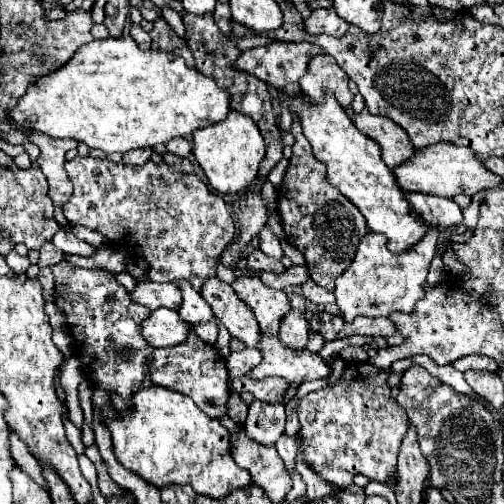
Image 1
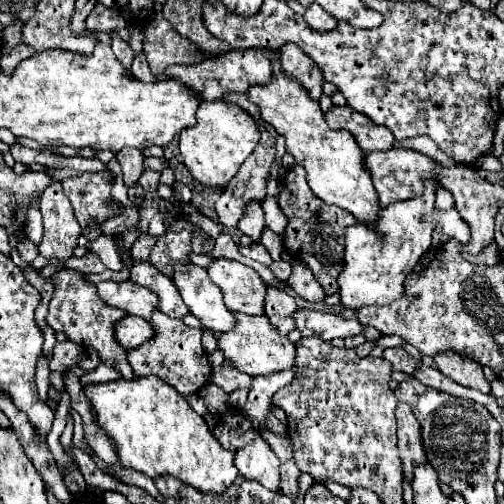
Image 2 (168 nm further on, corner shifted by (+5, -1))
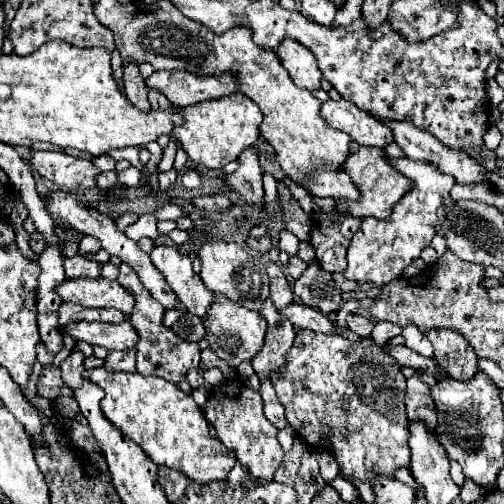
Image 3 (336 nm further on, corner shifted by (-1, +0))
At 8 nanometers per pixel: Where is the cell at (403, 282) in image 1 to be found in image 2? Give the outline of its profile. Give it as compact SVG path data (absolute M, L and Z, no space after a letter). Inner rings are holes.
M425 184L425 194L421 198L411 198L403 202L393 202L379 212L377 230L367 228L365 224L353 224L345 230L345 268L339 274L339 296L341 304L347 310L359 310L361 306L385 306L395 302L405 294L405 278L413 272L419 258L431 246L433 222L423 220L425 214L433 212L435 188Z

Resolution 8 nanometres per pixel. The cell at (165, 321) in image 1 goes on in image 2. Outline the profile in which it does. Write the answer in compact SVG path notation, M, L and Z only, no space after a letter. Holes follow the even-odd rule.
M125 316L121 322L117 322L115 330L117 330L119 344L123 344L127 350L149 342L149 338L153 338L155 334L149 320L133 318L133 316Z

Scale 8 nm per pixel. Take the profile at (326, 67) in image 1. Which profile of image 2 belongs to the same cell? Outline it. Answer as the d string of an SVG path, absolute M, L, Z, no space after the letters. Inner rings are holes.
M289 42L281 48L281 66L287 76L295 78L309 90L311 98L319 100L323 96L325 78L321 74L321 68L299 46L293 46Z

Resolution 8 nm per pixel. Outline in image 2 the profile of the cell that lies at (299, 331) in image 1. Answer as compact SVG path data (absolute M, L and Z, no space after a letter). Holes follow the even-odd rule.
M267 288L267 298L265 298L265 316L271 320L273 328L279 330L279 334L289 334L295 330L293 314L297 310L295 298L287 294L283 288Z

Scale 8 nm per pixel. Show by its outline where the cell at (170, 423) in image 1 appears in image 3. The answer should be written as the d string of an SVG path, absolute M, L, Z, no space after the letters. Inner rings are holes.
M105 367L89 369L85 377L105 391L101 409L107 421L135 441L155 465L177 469L199 483L223 481L235 467L235 453L219 439L211 437L201 409L195 405L193 397L177 389L175 383L167 383L161 377L145 377L141 373L109 371Z

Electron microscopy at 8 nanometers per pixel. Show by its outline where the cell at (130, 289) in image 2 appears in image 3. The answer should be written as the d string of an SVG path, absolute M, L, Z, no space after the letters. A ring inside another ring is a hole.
M65 279L57 289L61 301L79 303L85 307L113 307L123 315L131 315L133 311L133 295L129 295L117 281L99 279Z

